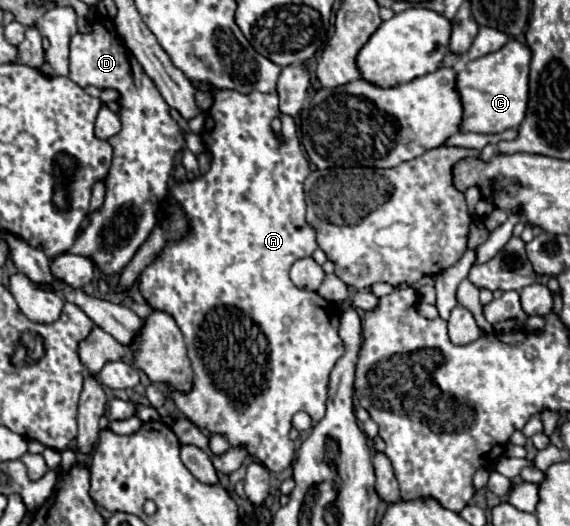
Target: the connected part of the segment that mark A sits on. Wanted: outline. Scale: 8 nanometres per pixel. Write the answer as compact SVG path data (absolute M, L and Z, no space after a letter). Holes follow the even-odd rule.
M220 90L214 96L214 104L206 114L206 124L202 130L202 142L206 146L206 150L212 156L212 166L204 176L198 176L196 180L190 182L180 182L176 186L172 186L172 196L180 202L180 206L184 208L186 216L190 218L190 234L178 242L168 242L166 248L158 254L156 262L152 262L142 274L140 274L140 292L146 298L146 302L154 308L154 310L162 310L168 312L176 324L180 326L184 340L186 340L186 348L188 348L188 358L192 360L192 368L194 368L194 388L188 394L180 394L174 388L170 388L174 402L178 404L180 410L184 410L184 414L204 432L208 434L224 434L230 442L230 446L246 446L250 456L254 456L260 464L264 464L270 472L280 472L286 466L290 466L292 458L294 458L294 444L288 438L290 432L290 422L292 416L298 410L304 410L310 414L312 420L320 420L324 416L324 404L326 404L326 386L328 386L328 376L330 370L334 368L336 360L344 354L344 344L338 336L338 320L340 320L340 310L336 304L326 302L320 294L316 292L306 292L300 290L292 284L292 280L288 278L288 270L290 266L304 256L312 256L312 252L318 248L316 244L316 234L314 230L308 226L308 222L304 220L304 212L306 212L306 202L304 202L304 188L302 182L306 180L306 176L310 174L310 164L306 152L302 152L298 136L296 136L296 124L290 116L280 114L278 110L278 98L276 94L240 94L236 90ZM280 116L282 120L282 132L276 134L270 126L270 122Z

